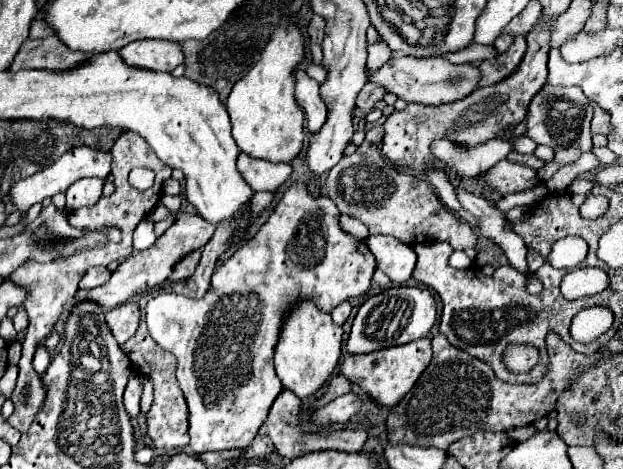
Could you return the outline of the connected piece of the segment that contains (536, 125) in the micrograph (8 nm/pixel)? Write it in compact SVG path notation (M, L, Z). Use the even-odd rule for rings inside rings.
M544 84L542 90L532 98L526 114L526 136L538 144L554 146L554 152L556 152L556 160L536 172L536 178L540 182L550 180L558 168L574 162L580 154L592 150L592 134L590 134L592 114L594 114L594 108L578 86Z

